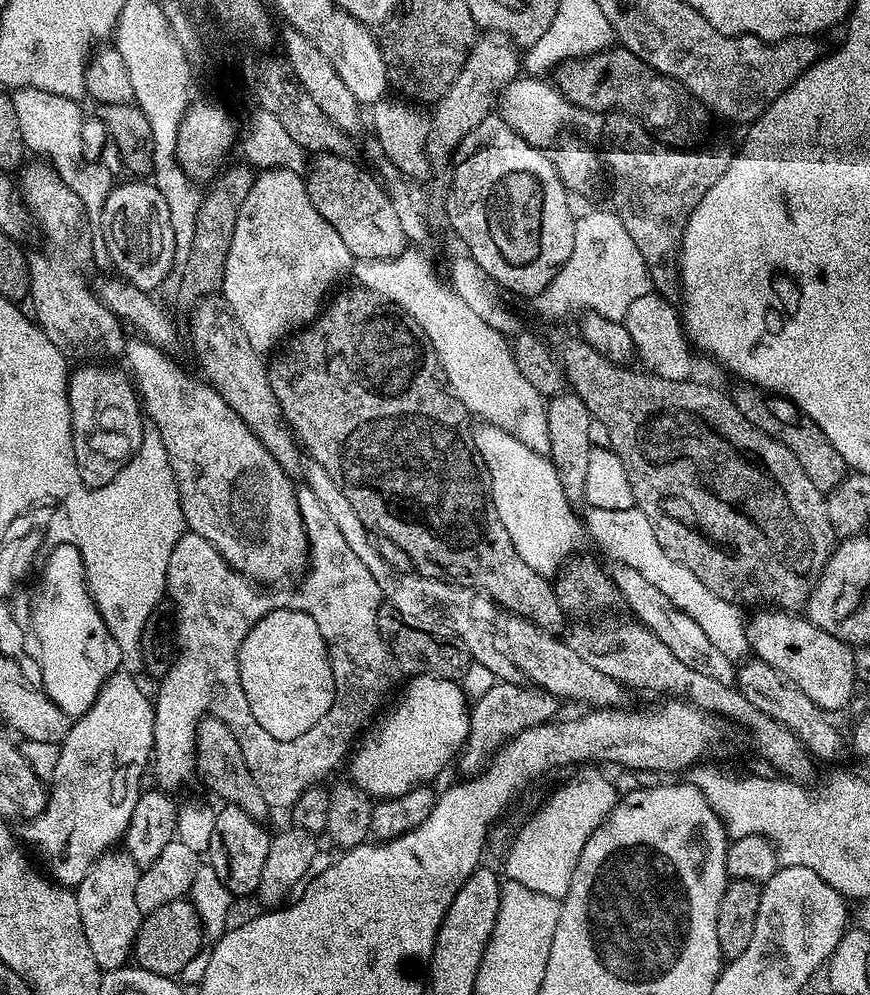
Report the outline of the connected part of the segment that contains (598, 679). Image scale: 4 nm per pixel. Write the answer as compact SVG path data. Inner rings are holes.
M509 615L507 619L504 636L502 632L503 647L514 666L535 687L544 689L564 702L577 700L580 704L588 704L584 706L592 710L618 708L625 703L625 685L610 678L610 674L602 674L602 670L594 670L590 662L582 662L582 658L578 658L578 654L570 650L567 639L560 637L559 640L559 635L547 632L520 616Z

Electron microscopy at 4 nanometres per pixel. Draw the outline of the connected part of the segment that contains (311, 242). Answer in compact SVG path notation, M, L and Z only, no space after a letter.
M269 168L257 175L254 186L246 198L246 202L242 202L242 206L240 207L238 222L234 226L234 234L232 235L230 254L226 254L222 299L228 305L228 311L232 313L232 317L238 322L242 334L246 334L246 339L250 341L250 346L254 346L254 350L258 353L268 354L277 345L287 341L293 333L310 324L320 315L326 301L329 299L330 293L333 291L332 284L338 283L347 272L349 275L353 264L354 258L350 254L350 250L346 250L346 242L342 242L342 238L338 238L338 230L334 230L334 226L330 226L330 222L326 222L326 218L322 218L322 214L318 214L318 210L314 210L314 202L310 202L310 198L308 197L308 185L305 177L299 172L290 171L289 168Z

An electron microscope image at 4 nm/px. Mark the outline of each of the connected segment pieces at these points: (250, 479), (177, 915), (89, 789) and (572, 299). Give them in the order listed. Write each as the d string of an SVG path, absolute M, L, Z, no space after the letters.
M137 338L137 340L129 339L125 343L122 356L123 359L128 359L129 366L127 365L127 367L130 369L130 376L134 381L134 387L142 401L143 411L146 413L151 427L157 428L160 431L162 446L166 450L170 466L176 474L176 485L178 486L180 505L182 506L182 514L184 515L187 531L194 534L202 534L202 538L206 538L206 542L210 542L210 546L214 546L214 550L218 550L218 554L222 554L222 558L234 571L240 572L245 578L255 582L257 585L276 586L279 585L276 584L279 580L284 580L287 576L297 575L296 577L299 577L308 567L309 542L306 530L302 526L302 514L298 510L293 477L284 473L282 466L278 466L278 462L274 462L270 450L266 450L266 446L262 446L262 442L249 430L246 422L242 422L242 418L238 418L238 414L234 414L234 410L230 410L230 406L226 406L222 394L218 394L213 390L211 384L201 382L195 375L193 375L194 377L186 376L184 373L179 372L172 365L172 360L166 354L165 349L159 348L156 344L149 344L143 338Z
M191 899L166 902L166 906L158 906L158 910L147 913L141 919L140 929L132 947L135 963L154 974L162 974L173 978L179 977L180 971L190 962L190 958L201 955L200 948L206 943L204 927L198 918L198 910Z
M124 670L113 671L111 675L108 676L104 685L98 690L97 697L94 698L93 705L90 706L85 713L81 716L75 717L71 721L71 728L66 734L63 741L58 745L60 753L58 754L58 766L54 766L54 774L52 775L50 781L50 791L48 792L48 806L43 812L39 812L38 815L31 817L27 822L18 828L18 836L21 841L36 844L36 852L38 855L44 859L43 867L46 869L47 875L51 877L55 883L63 884L65 886L75 886L82 882L82 878L86 878L86 874L92 868L92 864L97 858L103 856L105 852L109 851L113 847L112 844L121 839L124 835L124 831L128 828L128 823L130 818L134 814L134 806L138 802L142 791L142 785L140 785L140 779L144 776L144 767L149 767L150 764L150 749L156 743L156 709L154 707L153 701L150 699L146 693L140 689L140 684L135 680L135 675L129 674Z
M615 211L588 212L577 219L574 230L574 250L564 263L564 269L535 297L536 308L548 320L568 316L572 308L597 312L602 318L623 321L630 302L649 291L650 281L646 262L638 254L638 246L626 234L626 226L616 217Z

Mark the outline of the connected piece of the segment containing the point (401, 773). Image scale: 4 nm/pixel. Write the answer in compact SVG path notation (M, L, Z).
M412 676L409 681L404 688L404 693L400 696L400 701L359 737L350 756L350 761L352 760L351 783L358 785L363 792L367 792L373 798L401 796L410 787L432 782L432 779L451 760L453 763L457 759L458 753L464 747L464 739L468 737L470 700L457 681L437 676Z

